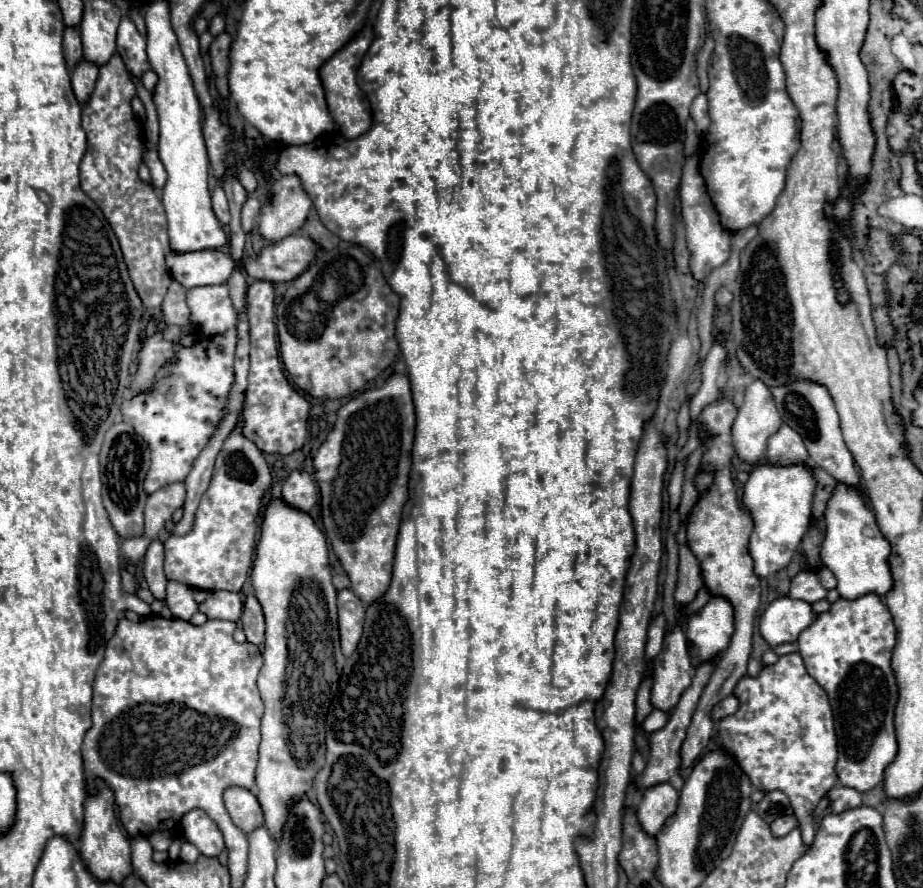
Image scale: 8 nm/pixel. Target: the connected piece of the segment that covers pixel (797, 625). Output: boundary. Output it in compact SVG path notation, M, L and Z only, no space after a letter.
M779 597L761 615L759 631L763 639L775 647L781 643L795 643L799 633L805 631L815 619L811 603L791 597Z

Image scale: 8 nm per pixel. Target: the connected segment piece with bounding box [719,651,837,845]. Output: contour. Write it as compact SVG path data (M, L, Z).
M795 651L779 657L775 665L763 667L759 677L745 675L733 695L739 697L741 707L735 715L719 721L721 745L737 757L757 789L779 789L789 797L803 831L803 843L811 845L815 827L809 813L837 785L837 737L827 693L805 671L801 655Z

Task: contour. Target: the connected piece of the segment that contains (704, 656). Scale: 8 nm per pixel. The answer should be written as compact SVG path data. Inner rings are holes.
M711 597L685 625L687 641L693 647L693 659L697 663L707 661L725 651L733 629L733 605L725 597Z

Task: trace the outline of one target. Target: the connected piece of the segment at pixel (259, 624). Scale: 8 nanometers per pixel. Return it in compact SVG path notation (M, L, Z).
M247 595L241 621L243 621L243 631L247 635L247 641L253 645L261 645L265 641L265 617L255 595Z

